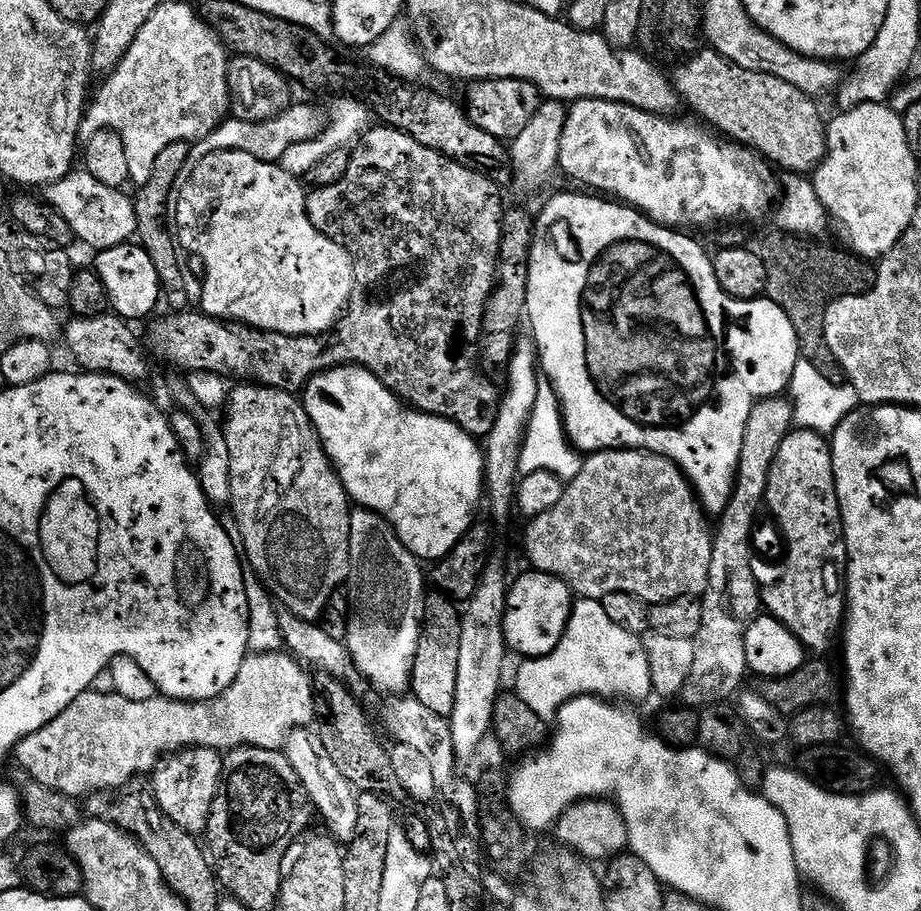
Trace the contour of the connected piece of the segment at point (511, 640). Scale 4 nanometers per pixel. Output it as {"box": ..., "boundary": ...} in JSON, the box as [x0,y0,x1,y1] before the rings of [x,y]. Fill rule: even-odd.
{"box":[504,571,574,658],"boundary":[[[526,571],[525,576],[520,576],[516,581],[511,581],[507,589],[507,604],[504,614],[504,634],[507,647],[514,653],[521,652],[524,658],[539,658],[549,656],[558,646],[562,634],[566,630],[569,618],[572,617],[574,593],[568,583],[559,580],[548,572]]]}

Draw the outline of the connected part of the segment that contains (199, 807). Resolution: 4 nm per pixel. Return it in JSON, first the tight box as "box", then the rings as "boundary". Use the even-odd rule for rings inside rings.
{"box":[150,748,223,835],"boundary":[[[185,748],[165,757],[152,773],[150,789],[157,809],[188,835],[203,835],[223,771],[223,755],[214,748]]]}

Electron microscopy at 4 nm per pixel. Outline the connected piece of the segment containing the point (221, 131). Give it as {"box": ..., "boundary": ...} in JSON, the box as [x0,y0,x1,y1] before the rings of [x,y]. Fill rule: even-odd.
{"box":[210,103,328,163],"boundary":[[[292,103],[280,115],[266,121],[252,122],[229,117],[219,125],[210,137],[217,151],[235,151],[253,154],[260,161],[279,163],[290,148],[314,140],[328,124],[325,112],[314,104]]]}

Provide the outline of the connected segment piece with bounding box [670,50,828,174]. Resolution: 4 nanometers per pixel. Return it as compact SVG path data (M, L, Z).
M703 51L697 56L690 57L685 64L678 65L676 73L671 73L670 76L681 99L692 106L701 116L699 119L709 120L725 137L747 145L759 153L765 161L774 160L792 172L815 173L828 153L826 120L820 117L820 108L816 105L819 103L813 97L802 94L802 90L790 86L790 82L782 82L782 78L758 74L754 70L744 70L742 66L732 64L717 52Z

